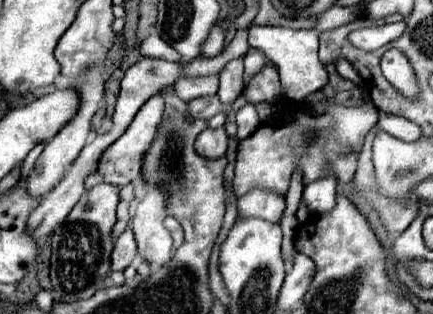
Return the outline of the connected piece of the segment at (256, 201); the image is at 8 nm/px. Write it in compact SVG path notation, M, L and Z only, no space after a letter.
M251 190L251 194L237 200L239 218L263 218L267 222L279 222L283 208L285 200L277 194L267 194L265 190Z

